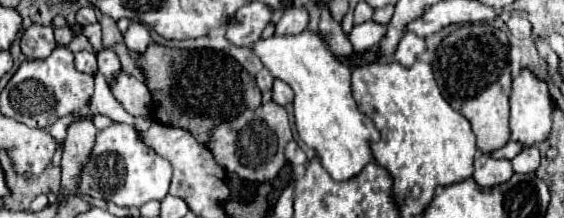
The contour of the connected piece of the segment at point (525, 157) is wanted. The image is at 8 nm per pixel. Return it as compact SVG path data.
M538 146L522 148L522 152L512 158L512 166L514 166L514 172L520 172L520 174L534 172L534 170L540 166L540 152L538 152Z

